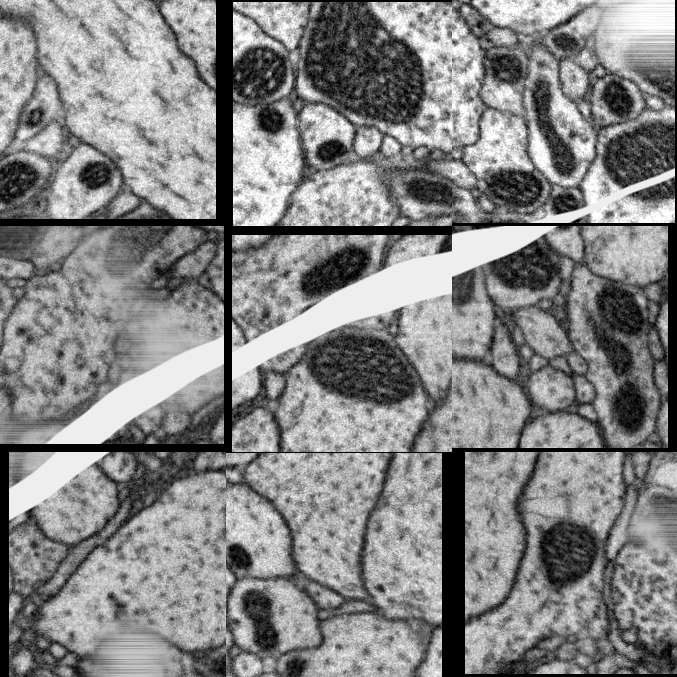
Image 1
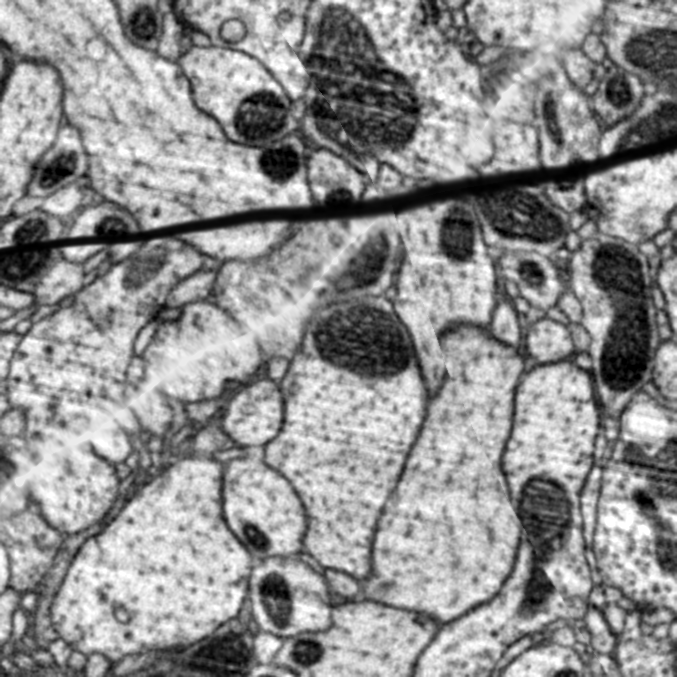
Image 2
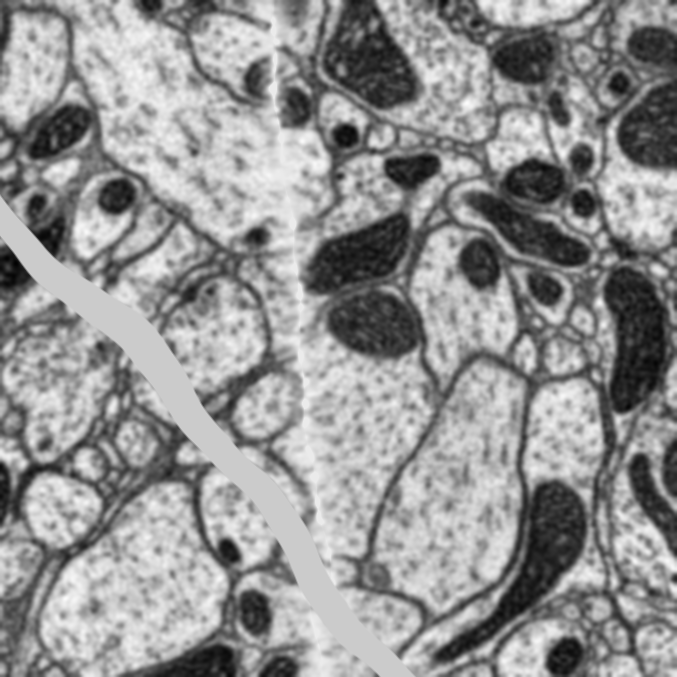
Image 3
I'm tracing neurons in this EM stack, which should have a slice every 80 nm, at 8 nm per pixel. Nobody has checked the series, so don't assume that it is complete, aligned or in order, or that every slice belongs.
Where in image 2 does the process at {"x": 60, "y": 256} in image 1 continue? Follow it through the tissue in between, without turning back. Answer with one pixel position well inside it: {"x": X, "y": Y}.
{"x": 64, "y": 280}

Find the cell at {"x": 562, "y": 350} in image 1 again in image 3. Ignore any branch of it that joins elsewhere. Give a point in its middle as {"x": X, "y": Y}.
{"x": 551, "y": 295}

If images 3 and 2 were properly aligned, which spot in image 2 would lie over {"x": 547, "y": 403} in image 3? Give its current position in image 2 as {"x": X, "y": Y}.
{"x": 535, "y": 390}

